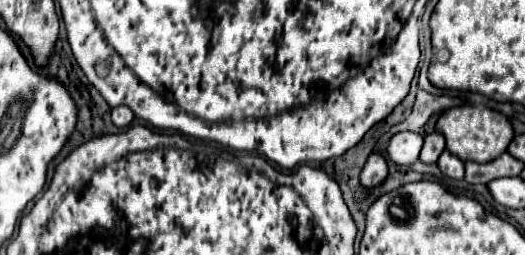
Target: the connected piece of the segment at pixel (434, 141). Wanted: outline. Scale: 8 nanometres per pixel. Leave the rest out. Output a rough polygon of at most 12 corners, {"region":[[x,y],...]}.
{"region":[[437,132],[425,136],[419,160],[435,164],[445,150],[445,138]]}

